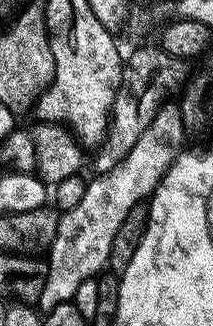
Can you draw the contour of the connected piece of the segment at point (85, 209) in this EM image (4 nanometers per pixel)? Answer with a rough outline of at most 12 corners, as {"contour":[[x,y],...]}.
{"contour":[[181,107],[61,213],[39,309],[71,303],[183,151]]}

